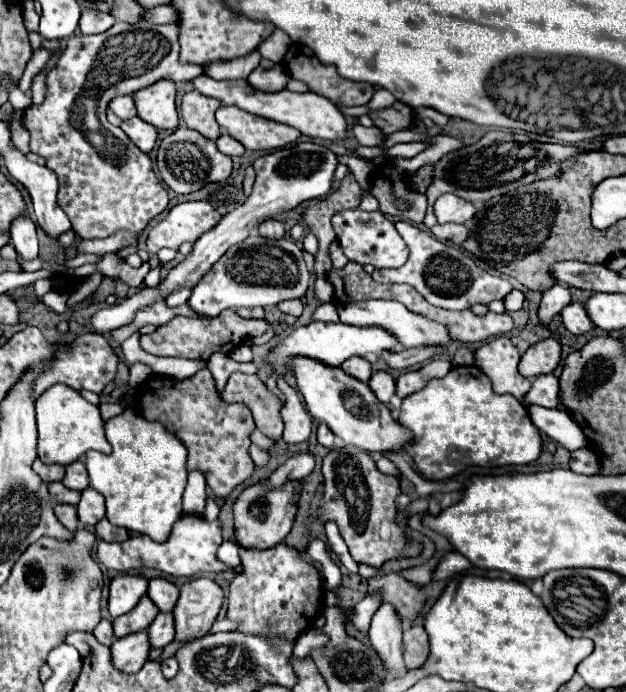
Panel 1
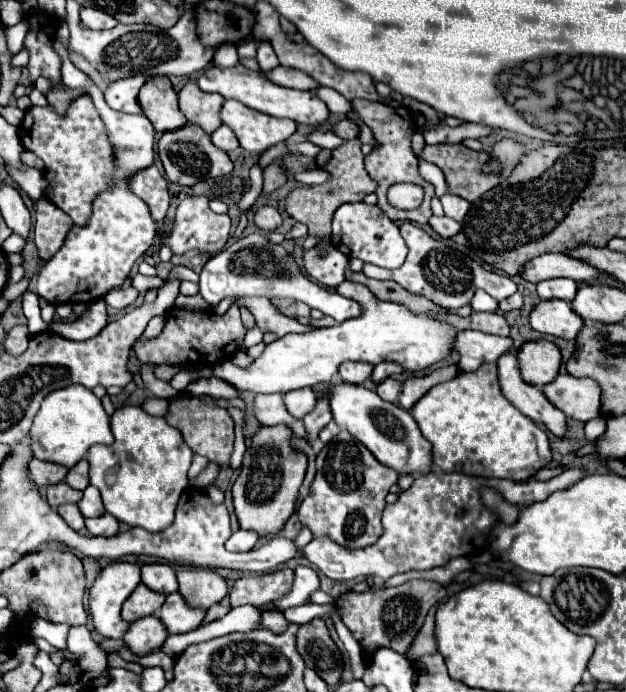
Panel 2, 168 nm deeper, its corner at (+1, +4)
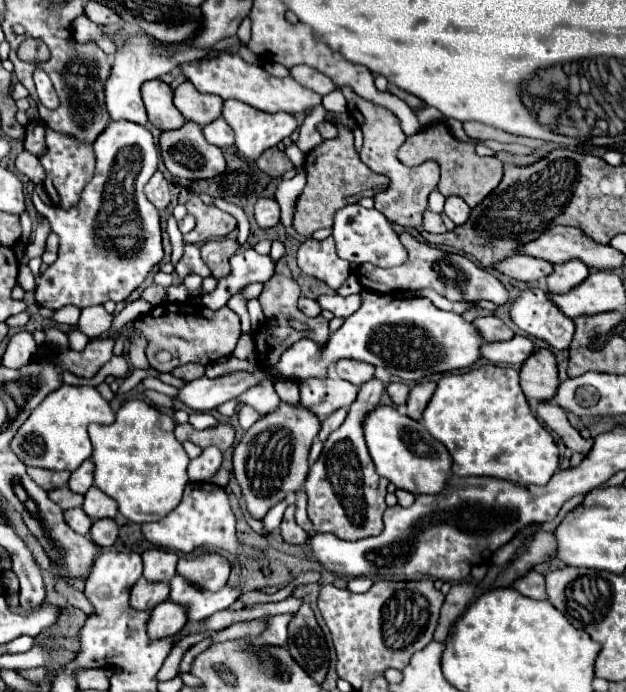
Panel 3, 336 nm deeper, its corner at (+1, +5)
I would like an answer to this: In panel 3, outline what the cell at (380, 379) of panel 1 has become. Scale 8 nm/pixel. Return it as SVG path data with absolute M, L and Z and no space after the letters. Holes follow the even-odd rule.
M397 382L397 384L389 384L387 386L387 394L389 394L389 398L393 400L393 404L405 404L405 400L407 400L407 396L409 396L409 386L407 384L403 384L403 382Z

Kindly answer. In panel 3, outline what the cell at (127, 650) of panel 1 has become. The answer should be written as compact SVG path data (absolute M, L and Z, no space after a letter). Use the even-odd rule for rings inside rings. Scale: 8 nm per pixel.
M165 600L151 610L151 618L147 622L149 638L167 638L177 634L187 622L187 612L183 606Z

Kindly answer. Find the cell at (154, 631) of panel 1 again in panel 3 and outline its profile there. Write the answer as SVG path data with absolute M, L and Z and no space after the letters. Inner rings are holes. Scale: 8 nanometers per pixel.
M175 576L169 584L171 584L169 600L173 600L175 604L183 604L183 608L187 608L189 622L197 622L219 610L225 610L239 598L239 592L235 588L225 586L219 592L207 592L183 582L181 576Z

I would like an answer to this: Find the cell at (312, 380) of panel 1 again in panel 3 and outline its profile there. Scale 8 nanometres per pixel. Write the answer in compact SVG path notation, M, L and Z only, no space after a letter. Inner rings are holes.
M379 404L375 410L371 410L371 414L367 414L367 418L363 418L363 434L377 472L391 480L397 488L413 494L437 494L443 490L447 470L451 468L451 456L419 420L399 414L393 406Z

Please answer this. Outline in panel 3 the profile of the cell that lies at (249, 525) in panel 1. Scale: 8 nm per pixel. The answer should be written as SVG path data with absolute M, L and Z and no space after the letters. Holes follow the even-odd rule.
M281 404L275 412L259 418L233 450L233 474L241 486L247 512L261 520L271 506L297 492L309 472L309 448L321 428L319 418L301 404Z

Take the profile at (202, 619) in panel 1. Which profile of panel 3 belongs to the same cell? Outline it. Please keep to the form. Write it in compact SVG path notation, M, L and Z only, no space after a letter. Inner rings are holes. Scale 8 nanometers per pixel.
M203 554L195 558L181 558L177 564L177 574L183 576L189 584L217 592L227 584L231 566L219 554Z

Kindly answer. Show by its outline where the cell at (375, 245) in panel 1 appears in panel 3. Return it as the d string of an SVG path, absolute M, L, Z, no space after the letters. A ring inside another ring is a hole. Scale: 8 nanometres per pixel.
M347 204L335 214L333 224L333 238L337 242L339 258L351 264L365 264L371 262L381 268L395 268L407 260L407 250L401 244L397 232L393 230L391 222L375 208L363 208L361 204Z

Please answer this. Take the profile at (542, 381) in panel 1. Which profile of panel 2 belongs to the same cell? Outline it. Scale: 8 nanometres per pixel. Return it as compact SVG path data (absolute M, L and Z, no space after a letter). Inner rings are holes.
M569 373L557 375L543 387L543 393L571 419L587 423L601 413L601 387L593 379L577 379Z

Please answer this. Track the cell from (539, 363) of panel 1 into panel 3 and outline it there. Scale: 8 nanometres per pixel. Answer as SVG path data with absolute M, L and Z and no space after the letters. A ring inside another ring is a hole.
M535 348L535 354L521 366L521 390L529 402L543 402L555 396L559 386L557 360L549 348Z

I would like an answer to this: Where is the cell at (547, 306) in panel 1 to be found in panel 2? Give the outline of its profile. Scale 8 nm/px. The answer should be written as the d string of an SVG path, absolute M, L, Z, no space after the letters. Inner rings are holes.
M547 279L547 281L537 283L537 293L541 299L571 301L577 293L577 281L573 281L573 279Z

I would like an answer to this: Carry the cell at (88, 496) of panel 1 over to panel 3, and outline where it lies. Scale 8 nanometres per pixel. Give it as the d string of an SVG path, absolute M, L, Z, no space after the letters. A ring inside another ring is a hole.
M91 486L91 490L87 490L85 502L81 508L93 520L95 518L115 518L117 514L117 504L107 494L103 494L97 486Z

